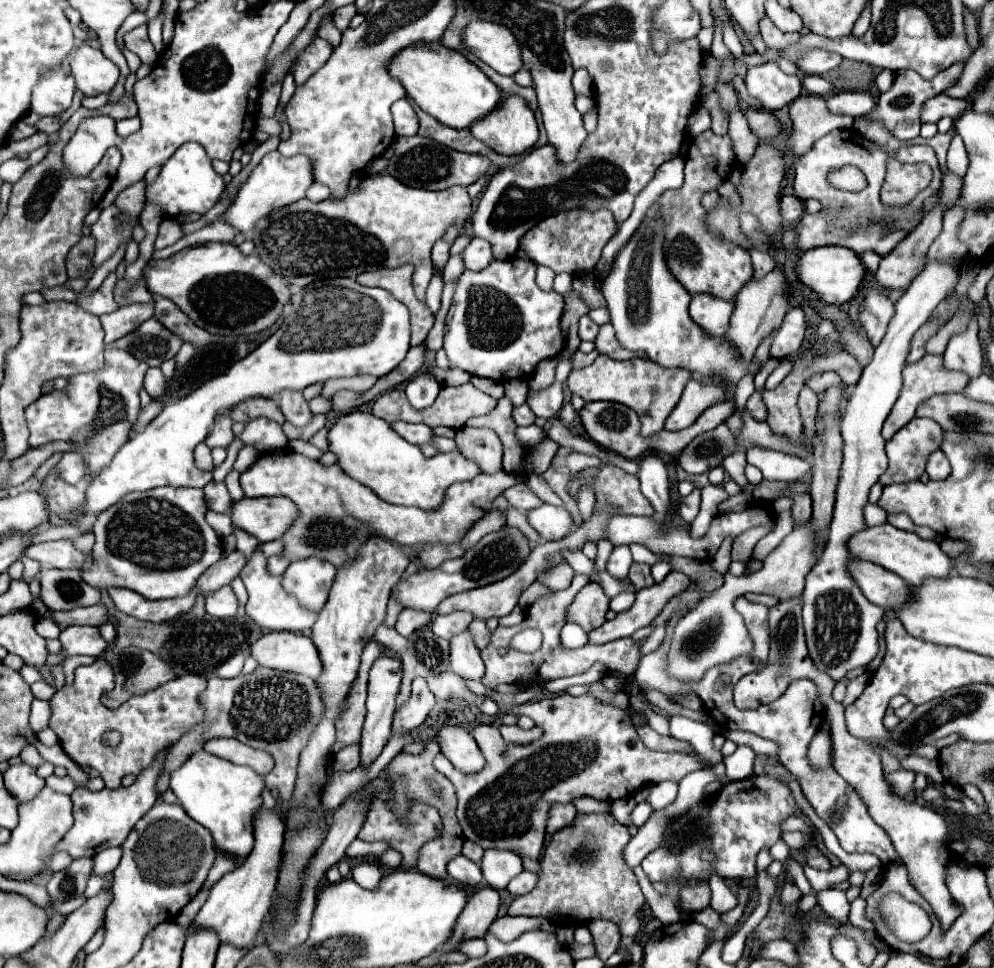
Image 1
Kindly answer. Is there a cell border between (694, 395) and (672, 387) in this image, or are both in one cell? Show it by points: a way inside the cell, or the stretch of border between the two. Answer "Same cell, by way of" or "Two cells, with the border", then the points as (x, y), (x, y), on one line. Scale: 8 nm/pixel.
Two cells, with the border (664, 429), (665, 420), (679, 403), (687, 384), (695, 377)

